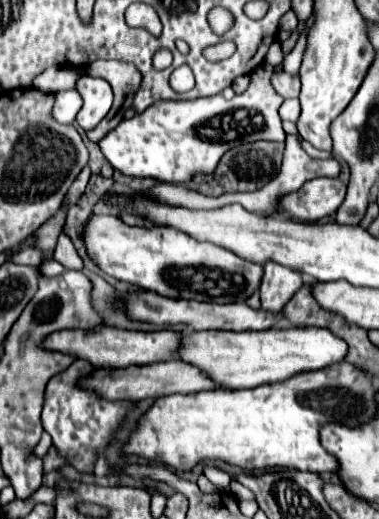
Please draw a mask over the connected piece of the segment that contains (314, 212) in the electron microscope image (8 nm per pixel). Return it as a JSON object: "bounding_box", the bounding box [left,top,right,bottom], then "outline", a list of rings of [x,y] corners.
{"bounding_box":[282,177,346,221],"outline":[[[318,177],[306,181],[298,193],[284,197],[282,209],[300,221],[320,221],[338,211],[346,195],[346,185],[340,179]]]}

